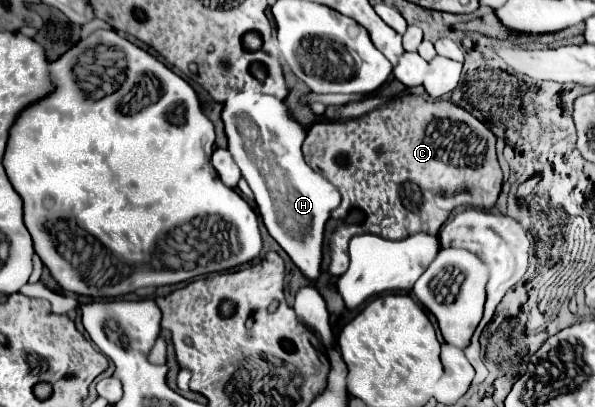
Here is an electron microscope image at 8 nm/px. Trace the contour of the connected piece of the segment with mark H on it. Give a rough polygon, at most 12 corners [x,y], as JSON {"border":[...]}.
{"border":[[290,111],[220,117],[268,233],[316,281],[340,193]]}

